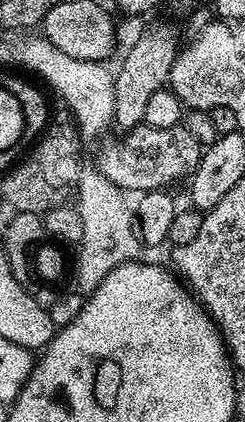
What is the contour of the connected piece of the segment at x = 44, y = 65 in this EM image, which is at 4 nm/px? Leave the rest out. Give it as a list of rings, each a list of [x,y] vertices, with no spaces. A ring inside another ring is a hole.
[[[46,38],[31,41],[30,61],[32,73],[40,72],[51,83],[51,88],[60,96],[62,103],[70,108],[84,141],[94,136],[102,137],[107,123],[112,123],[115,115],[115,72],[107,69],[106,63],[97,60],[78,60],[61,54],[57,46],[50,44]]]

